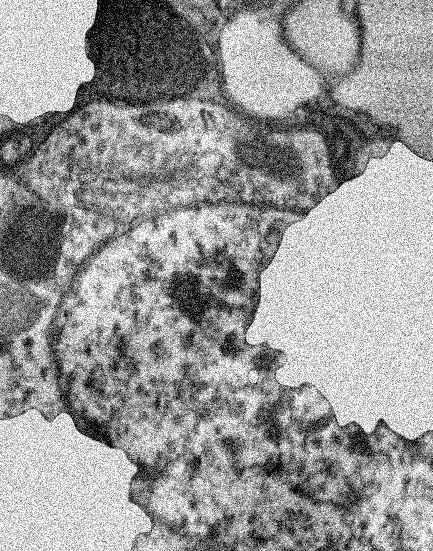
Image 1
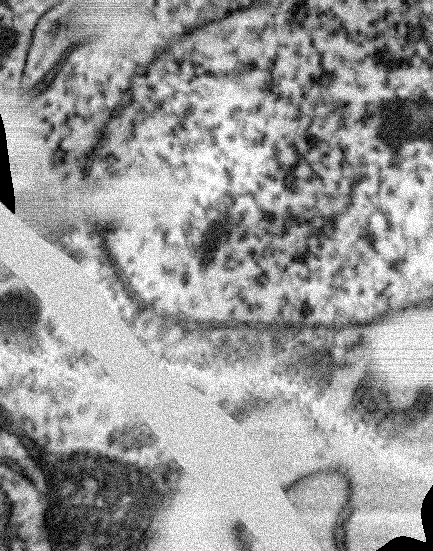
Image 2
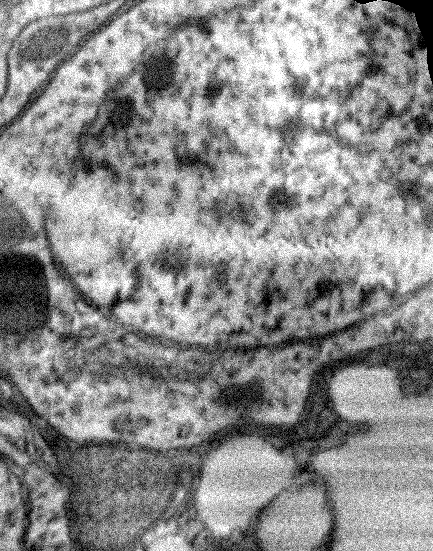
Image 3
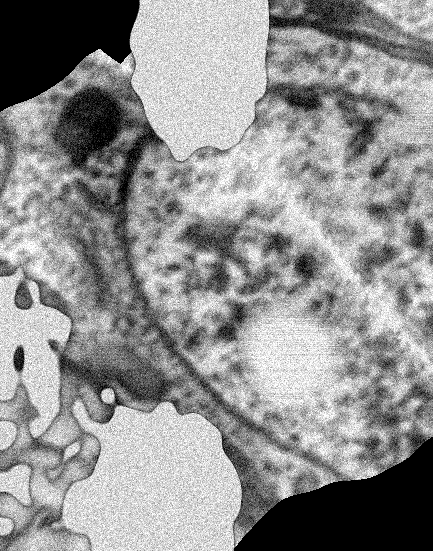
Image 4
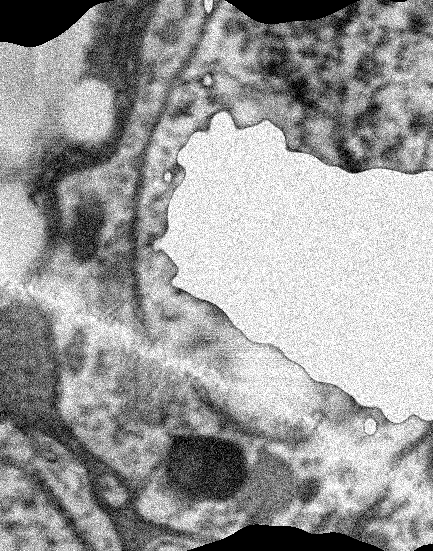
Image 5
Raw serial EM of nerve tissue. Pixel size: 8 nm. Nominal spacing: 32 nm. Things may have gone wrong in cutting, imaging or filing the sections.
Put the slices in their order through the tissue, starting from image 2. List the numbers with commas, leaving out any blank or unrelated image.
2, 4, 1, 5, 3

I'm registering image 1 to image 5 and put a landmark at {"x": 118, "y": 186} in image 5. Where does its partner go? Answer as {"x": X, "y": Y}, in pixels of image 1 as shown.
{"x": 307, "y": 191}

